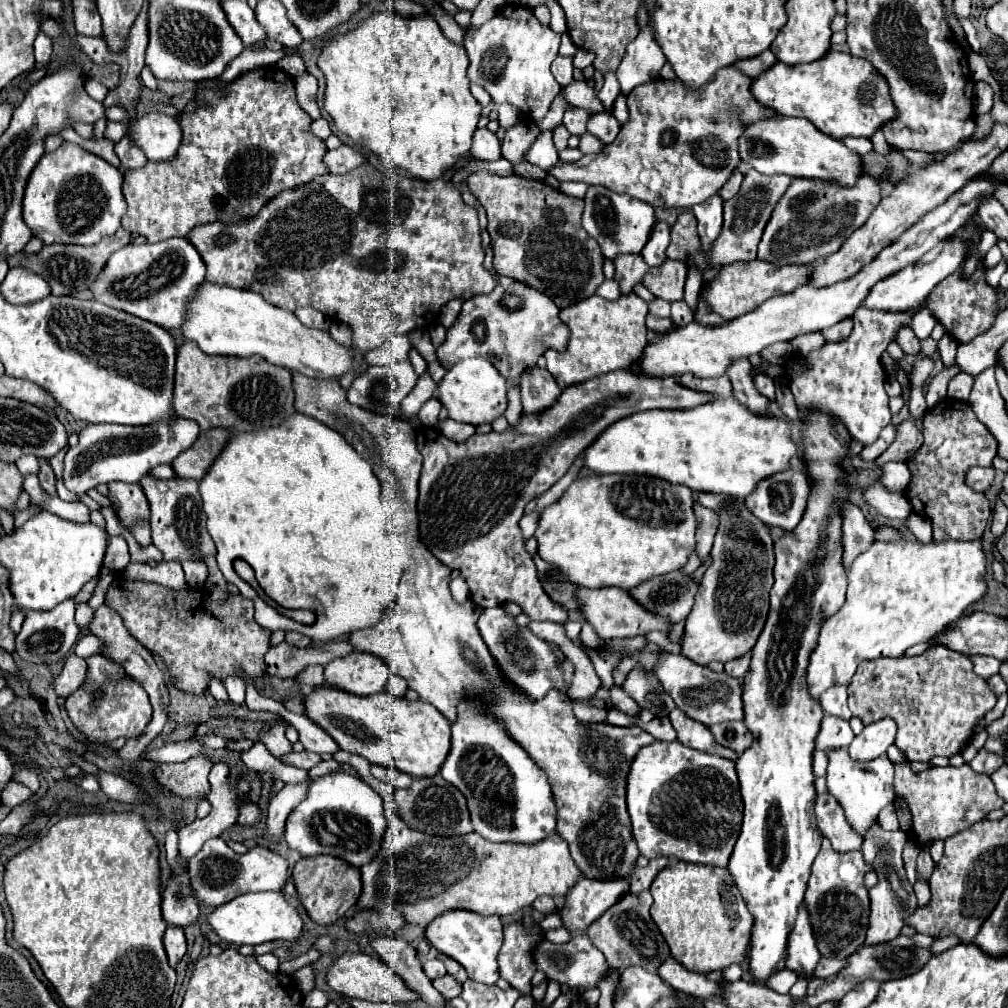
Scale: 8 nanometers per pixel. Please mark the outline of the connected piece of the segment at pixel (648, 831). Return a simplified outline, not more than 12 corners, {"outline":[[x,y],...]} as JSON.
{"outline":[[644,746],[626,804],[648,860],[726,866],[736,764]]}

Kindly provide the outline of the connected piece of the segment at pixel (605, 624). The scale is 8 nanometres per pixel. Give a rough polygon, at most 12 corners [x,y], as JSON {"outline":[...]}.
{"outline":[[576,588],[582,618],[602,638],[670,626],[626,590]]}

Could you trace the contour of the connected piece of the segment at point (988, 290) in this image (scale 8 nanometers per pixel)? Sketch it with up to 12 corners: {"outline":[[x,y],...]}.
{"outline":[[978,262],[956,270],[926,304],[960,342],[984,334],[998,314],[998,292]]}

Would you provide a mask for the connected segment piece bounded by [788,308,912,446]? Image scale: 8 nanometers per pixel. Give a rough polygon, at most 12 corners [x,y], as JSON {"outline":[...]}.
{"outline":[[858,308],[846,340],[788,376],[798,412],[876,442],[892,420],[880,356],[912,314]]}

